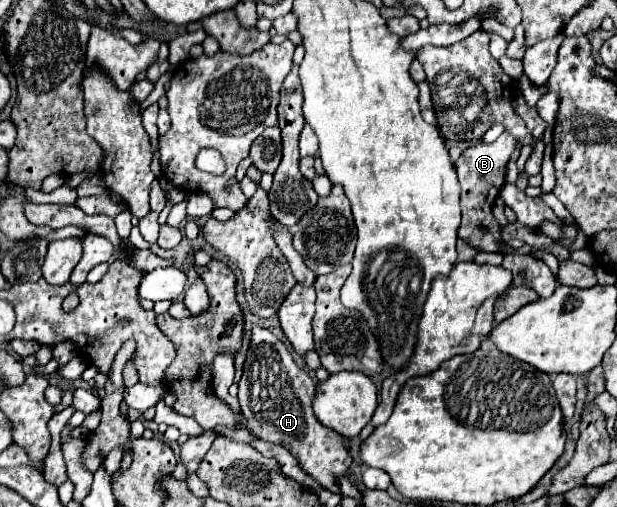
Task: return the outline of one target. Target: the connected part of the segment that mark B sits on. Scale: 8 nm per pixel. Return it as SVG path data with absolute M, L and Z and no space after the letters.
M503 132L495 142L485 144L485 142L475 142L469 146L459 160L455 162L459 182L461 182L461 210L463 210L463 220L459 226L459 238L473 246L477 252L503 252L501 250L501 224L493 218L493 202L499 196L499 190L505 184L505 172L507 172L507 162L515 150L515 138Z

